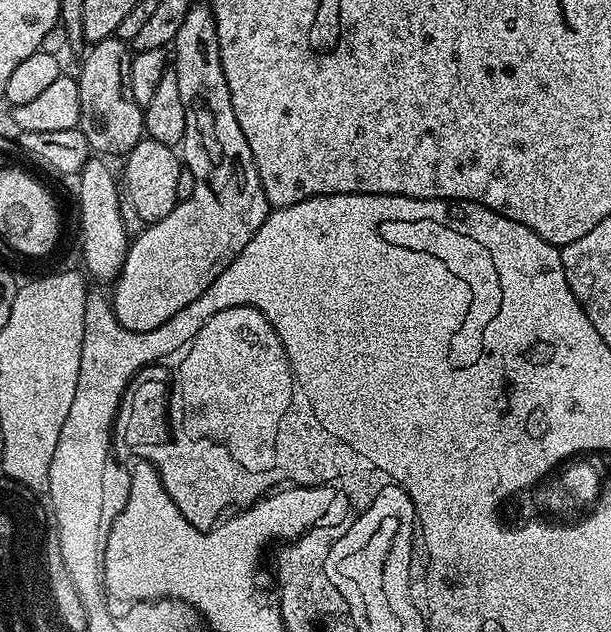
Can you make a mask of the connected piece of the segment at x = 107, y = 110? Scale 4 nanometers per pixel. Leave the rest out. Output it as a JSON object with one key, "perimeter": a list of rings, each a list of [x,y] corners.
{"perimeter":[[[115,35],[93,44],[87,53],[88,58],[78,72],[82,99],[78,127],[82,135],[86,135],[86,143],[93,154],[108,159],[123,158],[145,136],[144,110],[128,90],[132,53]]]}

